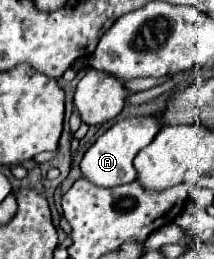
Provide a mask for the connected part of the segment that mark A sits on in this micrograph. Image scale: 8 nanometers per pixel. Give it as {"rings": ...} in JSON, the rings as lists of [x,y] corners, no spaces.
{"rings":[[[133,116],[115,122],[103,136],[97,138],[97,142],[83,156],[81,160],[83,176],[103,188],[113,188],[119,184],[133,182],[137,178],[137,170],[133,168],[133,158],[141,148],[145,148],[157,136],[159,130],[161,130],[159,116]]]}

